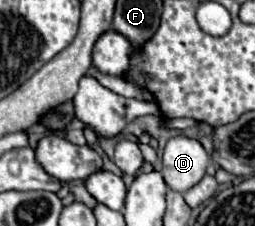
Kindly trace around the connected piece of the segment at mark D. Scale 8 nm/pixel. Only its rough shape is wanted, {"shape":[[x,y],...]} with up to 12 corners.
{"shape":[[197,139],[165,145],[161,175],[183,193],[201,181],[209,155]]}

